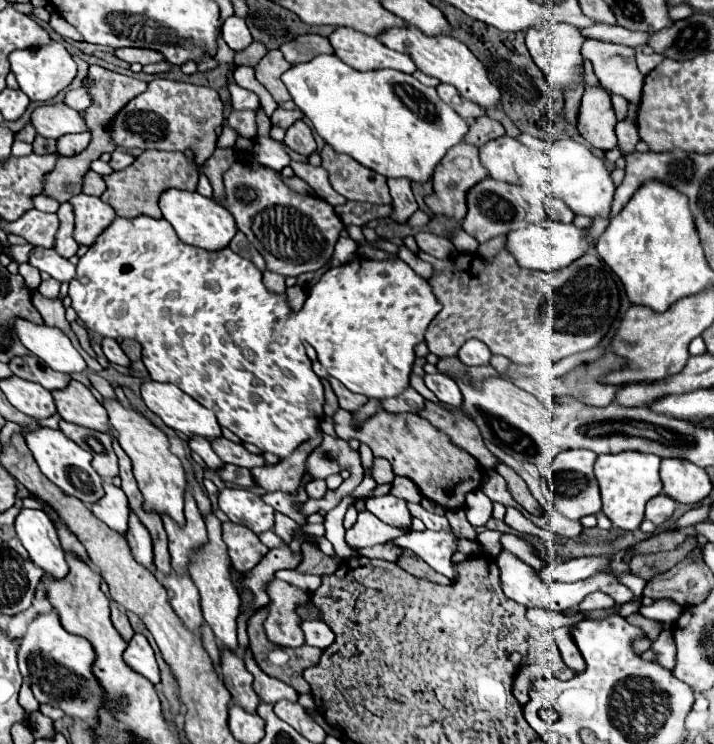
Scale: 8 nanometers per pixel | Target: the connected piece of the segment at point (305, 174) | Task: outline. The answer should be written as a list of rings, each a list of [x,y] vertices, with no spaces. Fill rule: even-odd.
[[[291,163],[291,169],[293,169],[293,173],[295,173],[299,179],[303,179],[303,181],[315,191],[317,197],[325,199],[329,205],[337,207],[337,205],[343,205],[343,203],[347,201],[343,195],[339,195],[339,193],[331,187],[331,183],[329,183],[329,179],[327,179],[327,171],[325,171],[323,167],[313,167],[313,165],[309,165],[309,163]]]

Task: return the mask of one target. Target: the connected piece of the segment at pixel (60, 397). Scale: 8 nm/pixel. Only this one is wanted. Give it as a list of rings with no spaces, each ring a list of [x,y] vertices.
[[[71,381],[69,387],[55,391],[53,399],[57,405],[57,413],[63,421],[101,433],[111,433],[105,407],[79,381]]]

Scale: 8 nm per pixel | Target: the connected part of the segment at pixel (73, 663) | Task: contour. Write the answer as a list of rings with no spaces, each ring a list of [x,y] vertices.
[[[55,611],[39,613],[25,629],[19,641],[17,657],[27,663],[29,685],[39,703],[49,703],[63,709],[71,717],[93,723],[97,719],[97,709],[101,707],[103,689],[91,673],[95,651],[87,639],[71,635],[63,629]]]

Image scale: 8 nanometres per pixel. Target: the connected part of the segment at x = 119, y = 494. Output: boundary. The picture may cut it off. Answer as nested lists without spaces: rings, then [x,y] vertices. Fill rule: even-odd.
[[[105,481],[105,497],[101,501],[97,501],[91,511],[103,521],[107,523],[111,529],[115,529],[117,533],[123,533],[123,537],[127,535],[129,529],[129,503],[125,493],[115,487],[113,483]]]

